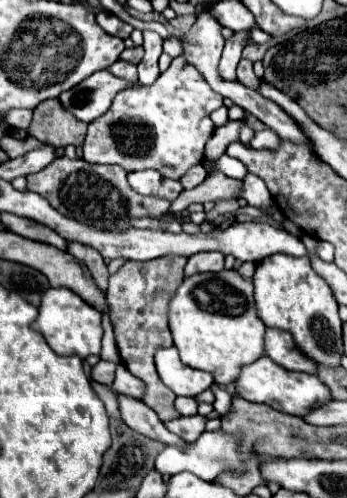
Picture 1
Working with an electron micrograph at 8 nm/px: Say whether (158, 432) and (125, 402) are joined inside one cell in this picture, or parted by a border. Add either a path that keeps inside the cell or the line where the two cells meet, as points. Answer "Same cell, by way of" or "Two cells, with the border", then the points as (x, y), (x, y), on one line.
Same cell, by way of (147, 430)

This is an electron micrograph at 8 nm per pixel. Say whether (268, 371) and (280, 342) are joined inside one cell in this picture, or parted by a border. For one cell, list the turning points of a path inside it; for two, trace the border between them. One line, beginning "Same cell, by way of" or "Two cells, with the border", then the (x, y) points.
Two cells, with the border (265, 355), (269, 356), (272, 360), (274, 360), (276, 364), (279, 364), (280, 366), (286, 368), (286, 370), (315, 374)

